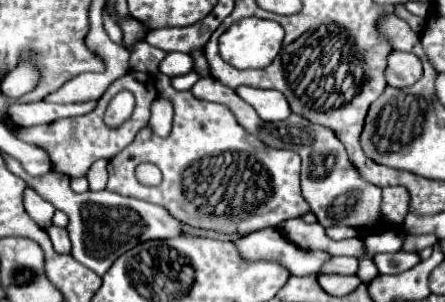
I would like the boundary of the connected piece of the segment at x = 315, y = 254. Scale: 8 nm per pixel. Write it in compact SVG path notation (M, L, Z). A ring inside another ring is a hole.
M273 227L255 231L247 237L241 237L235 241L235 245L241 251L241 257L279 261L281 265L285 265L291 271L291 275L319 273L321 263L325 263L325 259L329 257L323 251L305 251L305 249L289 243Z

